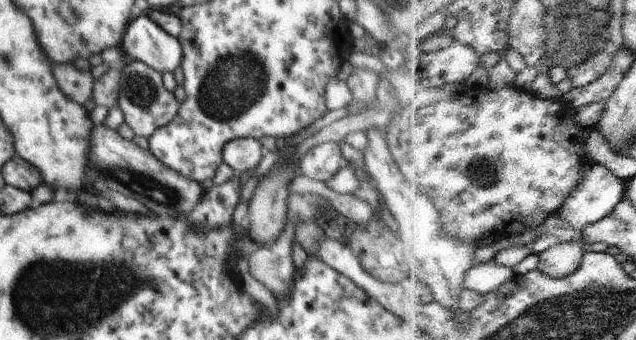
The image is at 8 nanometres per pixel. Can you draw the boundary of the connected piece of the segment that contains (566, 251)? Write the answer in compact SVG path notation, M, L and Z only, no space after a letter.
M579 241L563 242L552 246L539 255L538 268L555 279L565 279L575 275L583 267L587 255L583 247L585 246Z

